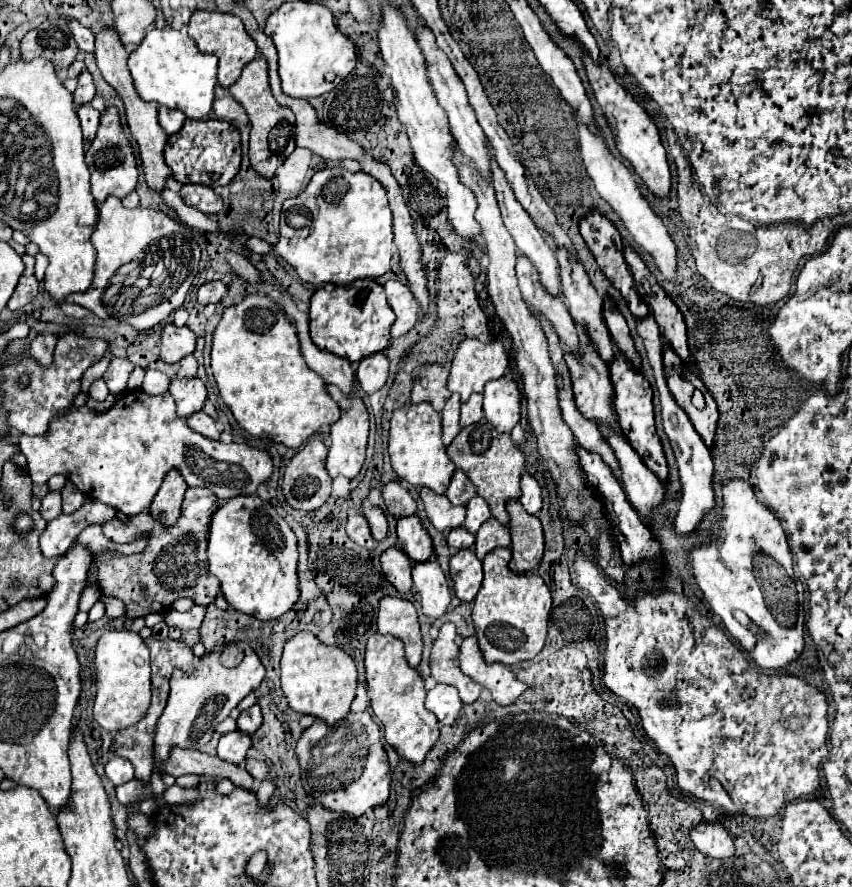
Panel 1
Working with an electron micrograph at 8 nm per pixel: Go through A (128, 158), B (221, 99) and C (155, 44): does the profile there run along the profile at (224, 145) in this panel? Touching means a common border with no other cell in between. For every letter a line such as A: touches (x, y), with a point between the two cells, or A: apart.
A: apart
B: touches (227, 121)
C: touches (182, 112)

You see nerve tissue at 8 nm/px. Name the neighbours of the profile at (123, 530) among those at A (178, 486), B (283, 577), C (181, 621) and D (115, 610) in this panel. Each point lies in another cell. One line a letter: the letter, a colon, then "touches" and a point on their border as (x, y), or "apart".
A: touches (178, 515)
B: touches (207, 554)
C: touches (200, 604)
D: touches (119, 599)

